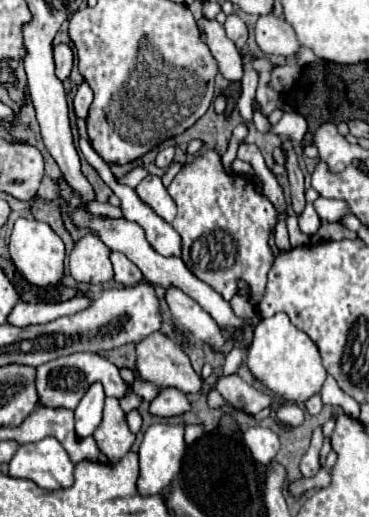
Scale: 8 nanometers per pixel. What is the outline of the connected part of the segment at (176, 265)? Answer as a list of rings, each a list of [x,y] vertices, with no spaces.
[[[76,209],[76,211],[74,211],[74,221],[76,221],[80,227],[84,227],[84,225],[86,225],[86,227],[92,227],[92,229],[98,233],[98,237],[100,237],[112,251],[124,253],[124,255],[142,271],[142,275],[144,275],[146,281],[150,281],[150,283],[154,283],[154,285],[160,285],[160,287],[174,285],[174,287],[182,289],[186,295],[190,295],[194,301],[198,301],[200,307],[202,307],[204,311],[208,311],[208,313],[214,317],[214,321],[216,321],[218,325],[230,327],[230,329],[234,331],[234,335],[236,335],[236,339],[238,339],[238,345],[228,353],[226,363],[224,363],[224,373],[234,375],[234,373],[238,371],[236,363],[240,363],[242,357],[244,357],[244,353],[248,351],[246,347],[248,347],[248,343],[250,343],[250,335],[252,335],[252,329],[254,329],[254,327],[248,325],[248,327],[244,329],[244,333],[242,333],[242,331],[240,331],[242,321],[232,313],[230,305],[228,305],[210,285],[206,285],[206,283],[200,281],[194,273],[190,273],[190,269],[186,269],[186,265],[184,265],[178,257],[168,257],[168,259],[166,259],[166,257],[158,255],[158,253],[148,245],[148,241],[146,241],[146,237],[144,237],[144,231],[142,231],[142,227],[140,227],[138,223],[132,223],[132,221],[126,221],[126,219],[112,219],[112,217],[90,215],[90,213],[86,213],[84,209]]]

